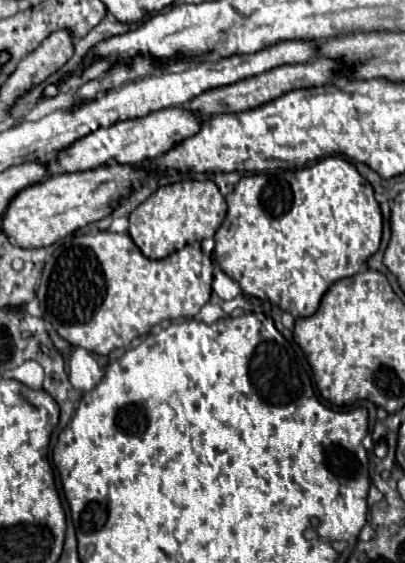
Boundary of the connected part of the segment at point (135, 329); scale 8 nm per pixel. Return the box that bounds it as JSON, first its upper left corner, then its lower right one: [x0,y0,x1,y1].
[37,230,211,356]

